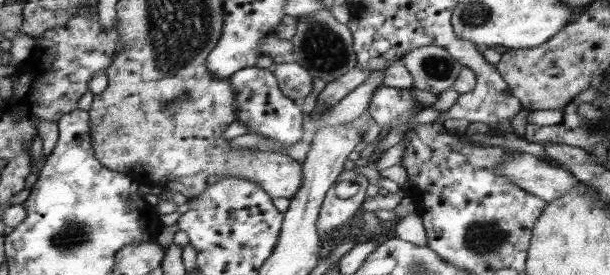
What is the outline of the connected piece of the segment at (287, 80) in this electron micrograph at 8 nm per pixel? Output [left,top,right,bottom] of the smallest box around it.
[271,60,314,101]

